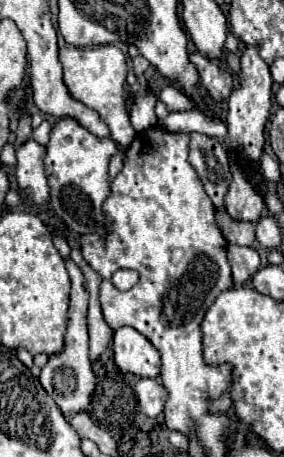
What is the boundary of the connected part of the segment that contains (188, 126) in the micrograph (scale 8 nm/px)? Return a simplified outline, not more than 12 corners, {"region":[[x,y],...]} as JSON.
{"region":[[173,111],[159,125],[171,133],[199,131],[223,139],[227,125],[207,121],[203,113]]}

